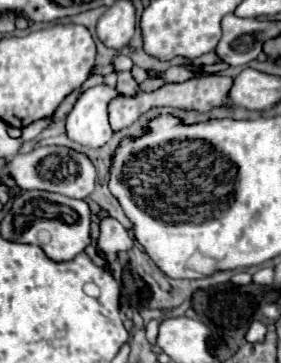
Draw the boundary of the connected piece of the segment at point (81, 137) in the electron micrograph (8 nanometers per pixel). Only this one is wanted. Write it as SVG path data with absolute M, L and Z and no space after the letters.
M96 85L84 91L68 115L66 121L68 137L90 149L104 147L106 141L112 137L108 123L110 99L112 91L106 85Z

